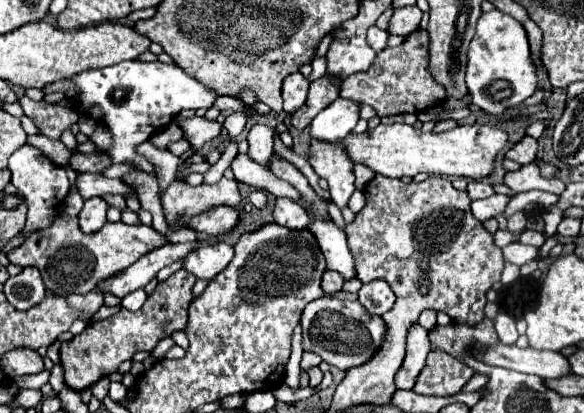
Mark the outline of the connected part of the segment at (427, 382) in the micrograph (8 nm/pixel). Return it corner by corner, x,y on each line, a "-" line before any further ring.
431,351
427,357
427,365
417,377
417,383
413,387
419,395
435,395
435,397
447,397
461,391
461,387
473,377
473,371
449,353

